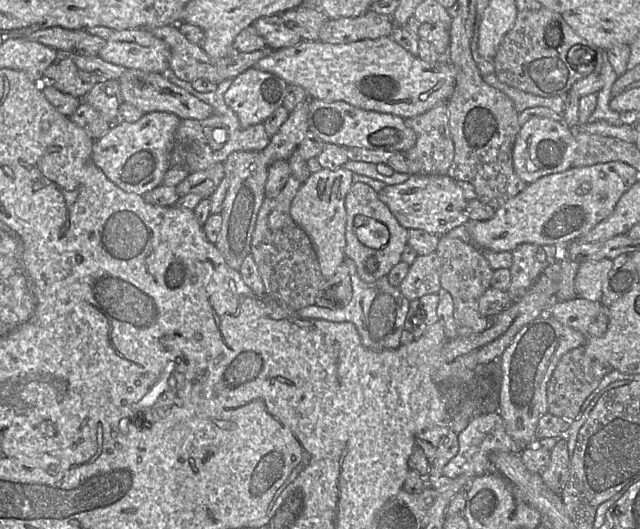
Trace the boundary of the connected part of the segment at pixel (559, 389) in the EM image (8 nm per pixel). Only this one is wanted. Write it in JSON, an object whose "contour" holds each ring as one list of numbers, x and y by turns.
{"contour":[[583,346,570,350,562,356,547,386,548,413,573,422,581,415,581,406,600,383,591,370,593,360]]}

